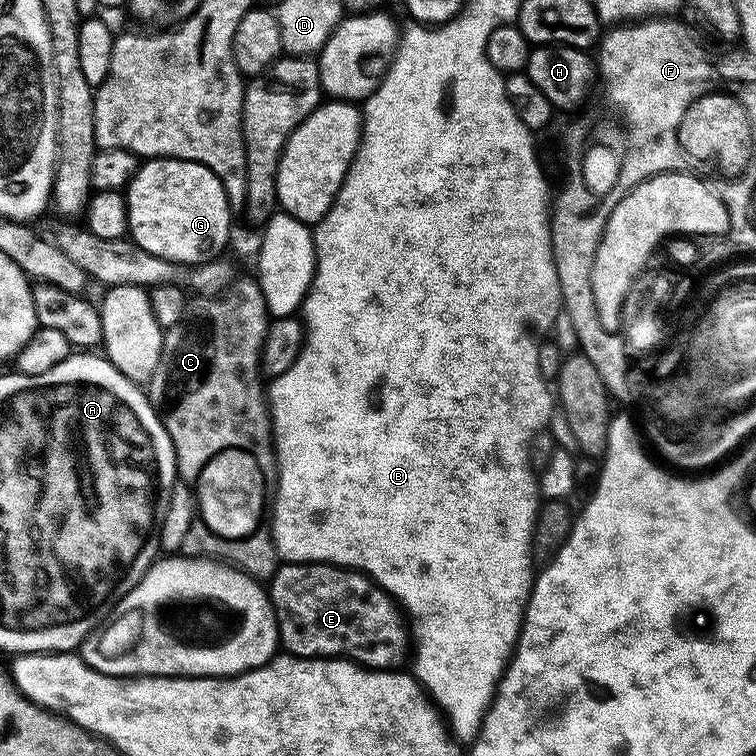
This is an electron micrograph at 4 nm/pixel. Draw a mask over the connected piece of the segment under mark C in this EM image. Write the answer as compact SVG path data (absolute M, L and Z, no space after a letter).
M255 279L238 284L223 298L204 298L212 300L204 300L193 308L191 305L186 319L165 335L160 361L152 379L146 384L146 395L151 400L154 411L160 415L160 421L174 446L176 471L179 479L184 482L193 480L204 460L212 460L212 456L230 448L234 450L234 462L240 460L236 458L236 452L238 456L242 452L252 460L252 464L256 464L256 468L264 472L278 472L270 401L266 395L260 365L270 313Z

